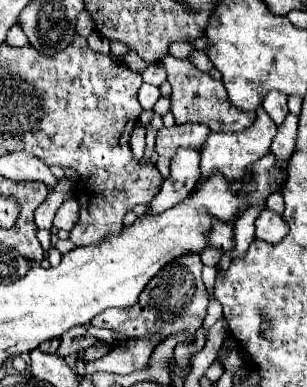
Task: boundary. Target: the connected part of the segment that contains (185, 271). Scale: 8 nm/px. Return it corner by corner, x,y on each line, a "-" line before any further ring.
182,256
172,264
164,266
144,288
138,302
126,310
104,310
102,314
94,316
92,326
108,328
124,336
126,340
144,338
150,334
160,334
162,340
178,334
188,332
190,340
194,342
196,330
202,326
208,308
208,292
202,282
202,260
200,256

